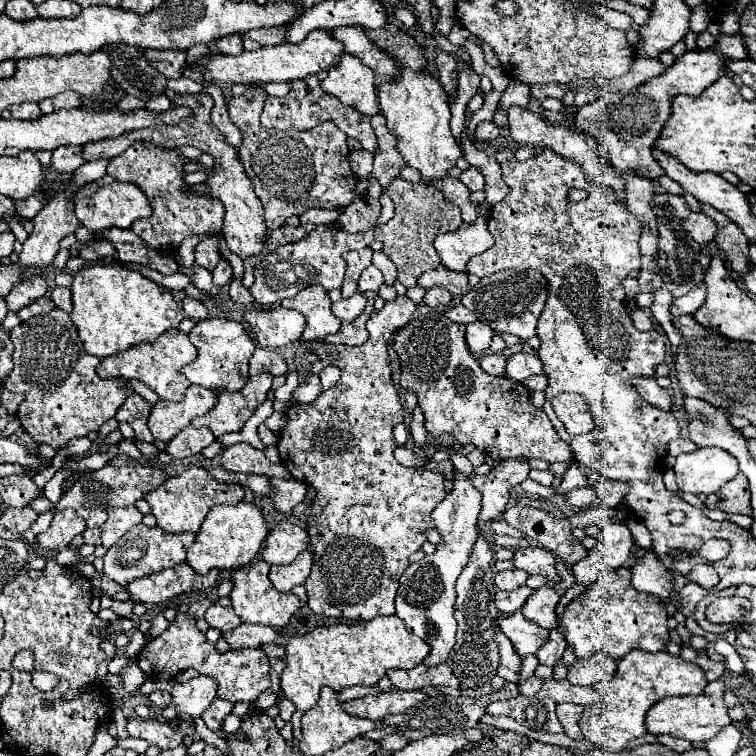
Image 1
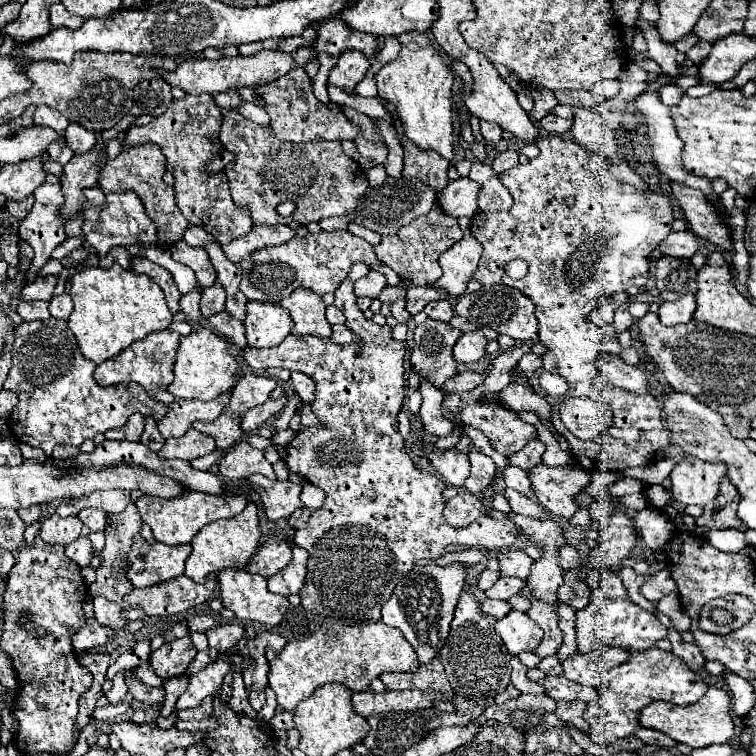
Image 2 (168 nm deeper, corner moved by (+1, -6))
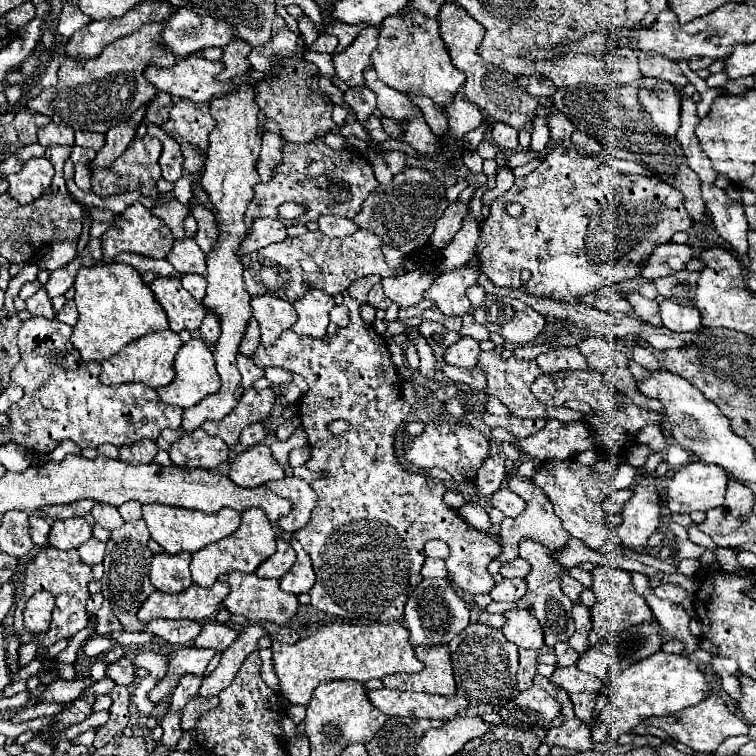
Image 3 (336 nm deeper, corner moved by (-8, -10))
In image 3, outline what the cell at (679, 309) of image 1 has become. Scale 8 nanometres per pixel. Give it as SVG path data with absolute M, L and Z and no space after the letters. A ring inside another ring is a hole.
M663 300L659 304L659 314L663 326L673 332L695 332L701 326L701 314L693 306L679 306L669 300Z

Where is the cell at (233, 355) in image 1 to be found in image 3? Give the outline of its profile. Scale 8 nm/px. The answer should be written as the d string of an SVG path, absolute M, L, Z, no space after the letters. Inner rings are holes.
M193 338L187 344L183 344L175 356L175 380L171 384L159 388L157 394L167 404L189 408L189 406L199 404L205 396L215 394L219 390L219 386L221 386L221 382L219 382L217 370L215 370L215 360L213 360L211 348L201 338Z

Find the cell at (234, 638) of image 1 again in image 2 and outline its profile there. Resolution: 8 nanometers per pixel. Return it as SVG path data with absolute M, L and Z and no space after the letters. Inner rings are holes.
M236 622L220 624L218 628L208 630L206 636L208 636L210 648L224 654L224 652L230 652L238 646L238 642L244 638L244 628L242 628L242 624L236 624Z

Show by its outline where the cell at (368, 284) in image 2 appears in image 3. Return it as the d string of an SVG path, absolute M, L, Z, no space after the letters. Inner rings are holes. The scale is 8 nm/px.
M363 276L363 278L355 280L355 282L347 288L347 294L349 294L351 298L355 298L357 302L367 302L367 292L369 292L369 288L371 288L373 284L377 284L377 282L381 282L379 276Z

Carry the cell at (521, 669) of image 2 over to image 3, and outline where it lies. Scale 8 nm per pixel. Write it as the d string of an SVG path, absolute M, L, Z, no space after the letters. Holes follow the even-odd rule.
M537 674L533 678L533 684L543 688L545 692L549 692L555 700L561 702L561 718L563 724L559 728L553 728L547 732L545 742L551 746L563 746L563 748L571 748L575 750L573 754L583 752L593 748L593 740L591 740L591 726L585 722L579 722L579 718L575 718L569 694L563 688L557 688L555 684L551 684L547 678L543 678L541 674Z

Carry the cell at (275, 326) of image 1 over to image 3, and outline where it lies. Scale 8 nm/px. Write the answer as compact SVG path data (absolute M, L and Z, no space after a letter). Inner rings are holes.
M271 294L251 298L251 308L253 308L253 316L257 318L259 328L261 328L263 346L269 346L271 342L275 342L279 338L279 334L283 330L291 328L291 324L297 320L297 312L295 312L293 304L283 302L281 298L271 296Z

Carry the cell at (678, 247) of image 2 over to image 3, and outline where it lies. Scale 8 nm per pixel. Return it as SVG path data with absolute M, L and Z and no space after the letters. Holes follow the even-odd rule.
M659 244L651 252L651 258L647 258L647 264L639 268L639 278L655 280L675 274L685 268L685 262L689 258L693 258L693 248L689 248L687 244Z

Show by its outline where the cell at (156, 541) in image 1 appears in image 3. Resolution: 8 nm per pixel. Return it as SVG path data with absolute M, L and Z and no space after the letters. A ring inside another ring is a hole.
M181 552L181 554L157 554L153 556L153 564L151 564L151 584L161 590L161 592L169 592L169 594L177 594L187 590L193 580L191 580L191 572L189 572L189 564L191 564L191 554L189 552Z

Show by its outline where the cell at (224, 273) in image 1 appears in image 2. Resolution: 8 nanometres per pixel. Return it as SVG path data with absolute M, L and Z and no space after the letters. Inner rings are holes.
M216 280L212 286L202 290L202 300L200 300L200 310L202 316L208 318L210 314L216 314L220 310L224 310L224 302L226 302L226 290L224 286Z

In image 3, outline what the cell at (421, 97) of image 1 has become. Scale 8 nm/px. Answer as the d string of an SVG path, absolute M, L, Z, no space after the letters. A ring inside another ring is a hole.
M407 12L403 16L389 16L381 22L381 30L377 36L377 48L371 54L373 66L379 78L399 92L413 92L431 96L433 102L447 106L453 94L463 86L465 78L459 72L447 50L445 42L439 36L437 18L427 18L419 12Z

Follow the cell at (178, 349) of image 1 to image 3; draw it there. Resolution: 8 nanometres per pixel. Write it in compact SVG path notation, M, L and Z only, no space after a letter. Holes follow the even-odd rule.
M171 330L147 334L147 336L139 338L139 340L129 342L121 352L113 354L109 360L103 360L101 362L101 376L99 378L107 386L123 384L123 382L143 382L143 384L147 384L151 388L167 386L175 378L173 358L179 352L181 344L183 344L181 338L175 332L171 332Z

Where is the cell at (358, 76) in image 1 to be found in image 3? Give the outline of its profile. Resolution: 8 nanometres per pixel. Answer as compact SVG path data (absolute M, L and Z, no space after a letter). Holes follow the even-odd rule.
M367 26L361 30L359 38L347 46L347 50L333 56L337 76L349 86L363 86L363 70L371 66L371 52L377 44L377 26Z

